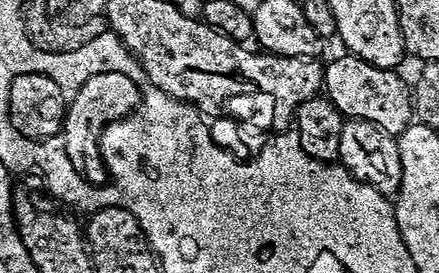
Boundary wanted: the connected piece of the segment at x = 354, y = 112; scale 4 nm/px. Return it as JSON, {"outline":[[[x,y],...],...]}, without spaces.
{"outline":[[[352,54],[344,55],[325,64],[324,95],[329,97],[342,117],[375,122],[375,126],[387,134],[395,138],[400,136],[415,116],[410,85],[405,82],[400,71],[368,64],[363,58]]]}

